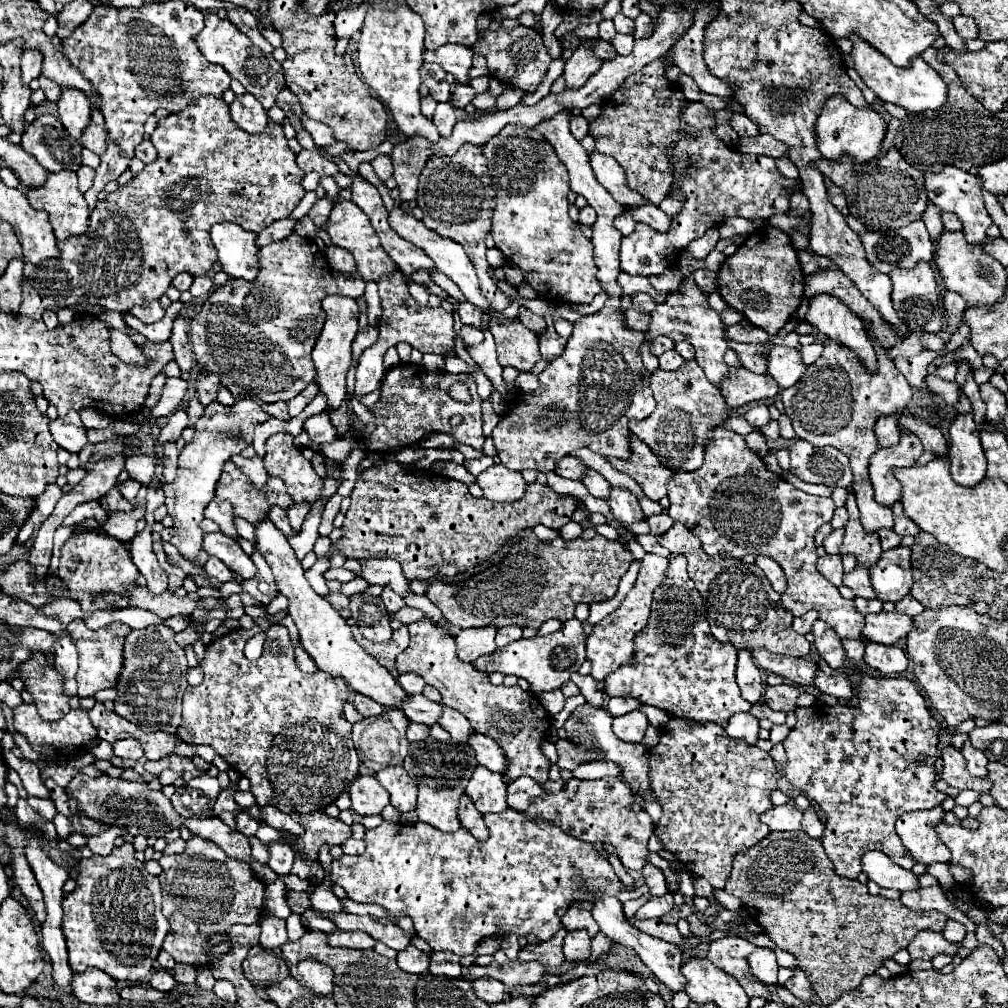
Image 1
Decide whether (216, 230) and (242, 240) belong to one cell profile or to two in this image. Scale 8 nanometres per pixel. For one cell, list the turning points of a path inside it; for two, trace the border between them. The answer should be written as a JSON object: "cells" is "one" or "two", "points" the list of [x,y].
{"cells":"one","points":[[229,240]]}

